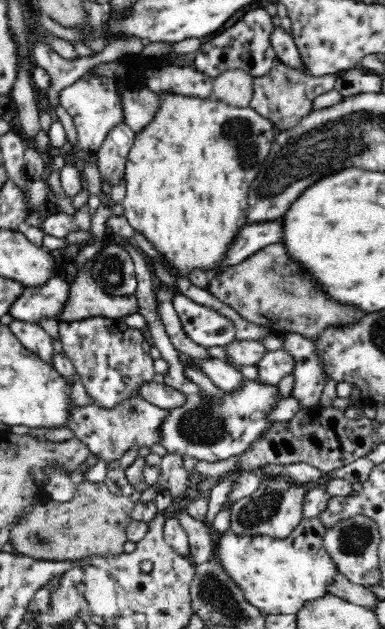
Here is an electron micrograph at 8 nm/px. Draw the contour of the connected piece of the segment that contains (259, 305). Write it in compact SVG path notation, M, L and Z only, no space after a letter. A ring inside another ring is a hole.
M283 243L268 244L265 248L258 250L255 254L248 256L243 262L229 266L220 274L210 278L208 290L217 297L219 301L230 306L237 314L243 317L247 322L265 327L272 331L274 335L285 335L290 331L295 331L307 338L315 340L324 328L333 325L348 325L358 321L364 314L359 308L343 306L340 302L333 302L330 298L325 298L319 288L315 288L313 280L309 280L307 272L302 270L299 264L295 264L286 253Z

